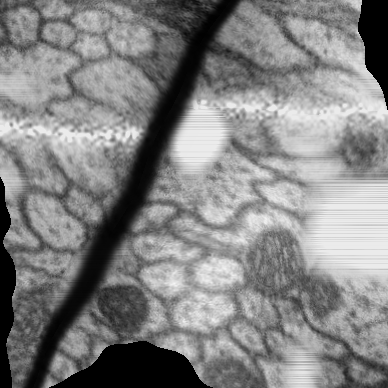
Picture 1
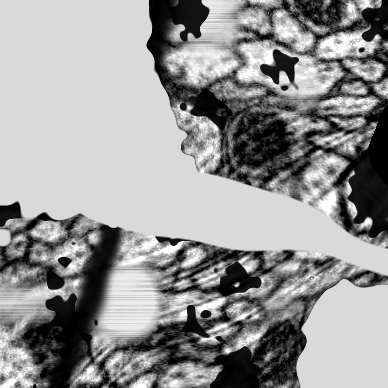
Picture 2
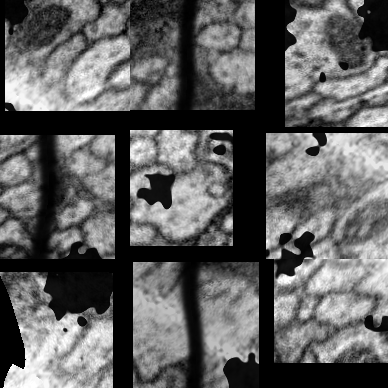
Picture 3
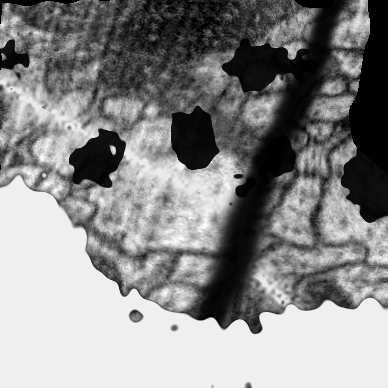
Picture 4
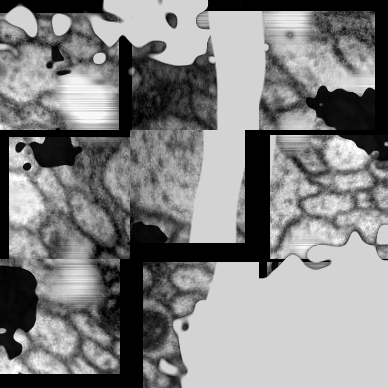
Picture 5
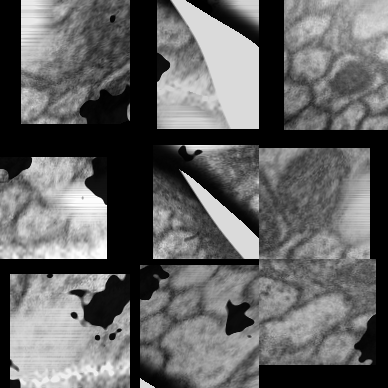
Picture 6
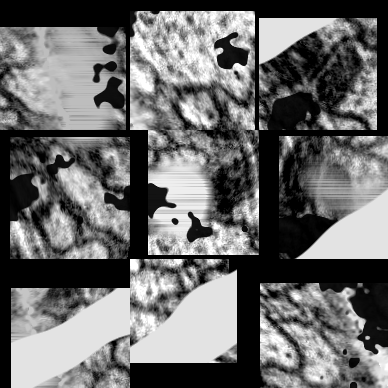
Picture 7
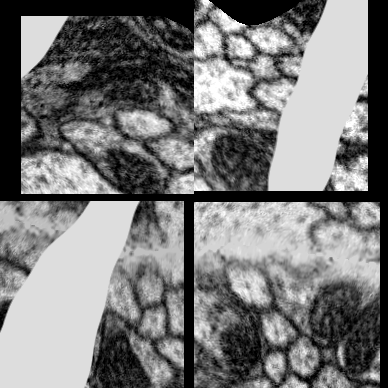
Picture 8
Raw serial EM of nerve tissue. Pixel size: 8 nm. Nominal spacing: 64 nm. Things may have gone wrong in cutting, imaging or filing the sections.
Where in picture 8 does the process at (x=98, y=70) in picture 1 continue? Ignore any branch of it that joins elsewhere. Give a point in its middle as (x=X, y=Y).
(x=357, y=122)

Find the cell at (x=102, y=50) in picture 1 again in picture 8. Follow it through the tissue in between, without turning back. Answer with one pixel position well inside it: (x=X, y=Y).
(x=263, y=67)

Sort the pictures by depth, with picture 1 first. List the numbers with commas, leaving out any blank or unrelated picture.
1, 5, 3, 6, 7, 4, 2, 8

